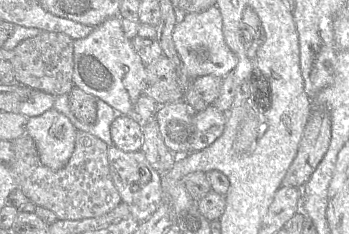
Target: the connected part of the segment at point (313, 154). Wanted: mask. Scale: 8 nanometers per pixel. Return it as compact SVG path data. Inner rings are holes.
M313 108L304 127L297 154L282 185L302 188L327 152L330 139L330 115L322 108Z

